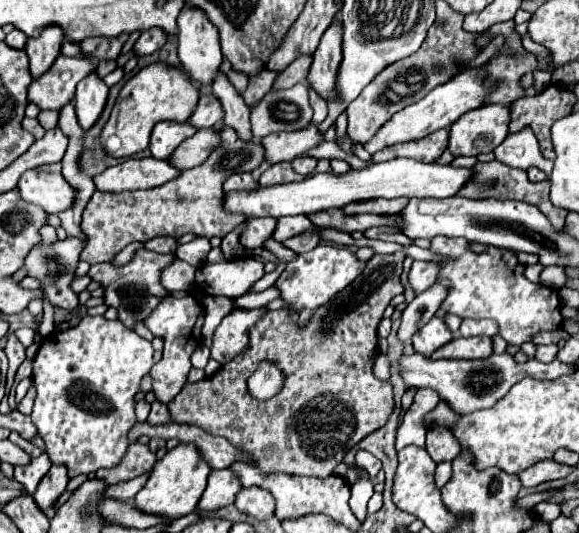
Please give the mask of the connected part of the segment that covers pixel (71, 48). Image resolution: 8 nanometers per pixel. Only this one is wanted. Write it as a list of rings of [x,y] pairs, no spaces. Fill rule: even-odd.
[[[65,39],[63,41],[60,53],[65,56],[69,56],[69,57],[78,57],[78,58],[89,59],[89,57],[87,57],[87,56],[81,55],[80,44],[71,43],[67,39]]]

